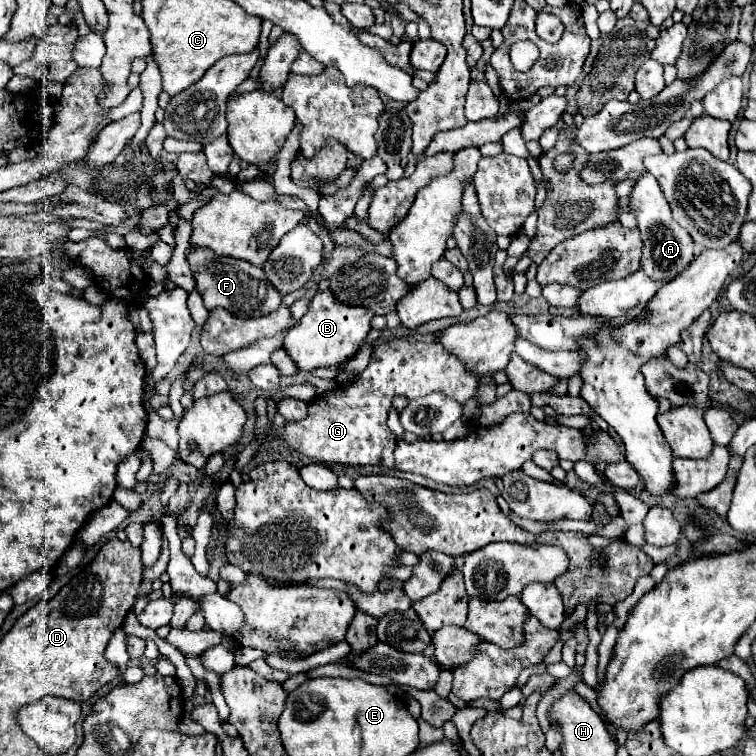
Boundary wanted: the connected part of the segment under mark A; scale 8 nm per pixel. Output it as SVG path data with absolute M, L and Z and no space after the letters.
M644 174L642 178L636 180L636 186L632 190L632 202L634 206L634 214L638 220L638 228L642 234L642 260L640 260L640 268L660 286L664 286L666 282L670 282L672 278L676 278L676 274L682 274L688 264L694 260L694 240L692 236L672 218L670 206L662 194L660 184L656 182L656 178L652 174Z

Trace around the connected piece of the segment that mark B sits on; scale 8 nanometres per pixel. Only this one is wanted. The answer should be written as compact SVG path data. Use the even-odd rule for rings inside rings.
M324 290L322 294L314 296L308 312L300 318L298 326L294 326L284 336L284 348L304 372L310 372L318 366L338 368L360 350L364 338L372 328L372 316L372 310L364 306L344 306L332 298L330 290Z

